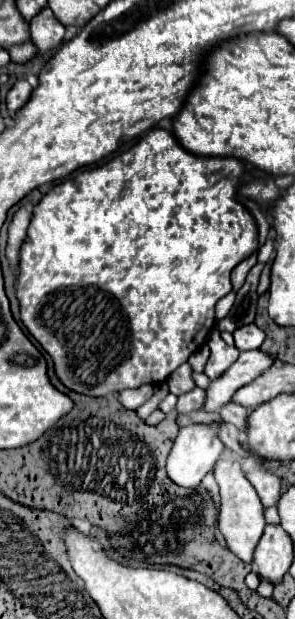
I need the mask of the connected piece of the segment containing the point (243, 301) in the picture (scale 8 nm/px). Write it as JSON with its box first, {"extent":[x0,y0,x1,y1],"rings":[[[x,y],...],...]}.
{"extent":[215,264,263,332],"rings":[[[255,264],[251,268],[251,272],[249,272],[243,288],[237,292],[237,300],[231,308],[233,316],[225,316],[223,320],[219,320],[215,324],[215,328],[219,332],[233,332],[235,328],[251,324],[255,320],[255,310],[257,310],[257,300],[259,300],[257,284],[259,284],[261,272],[263,272],[263,264]]]}

